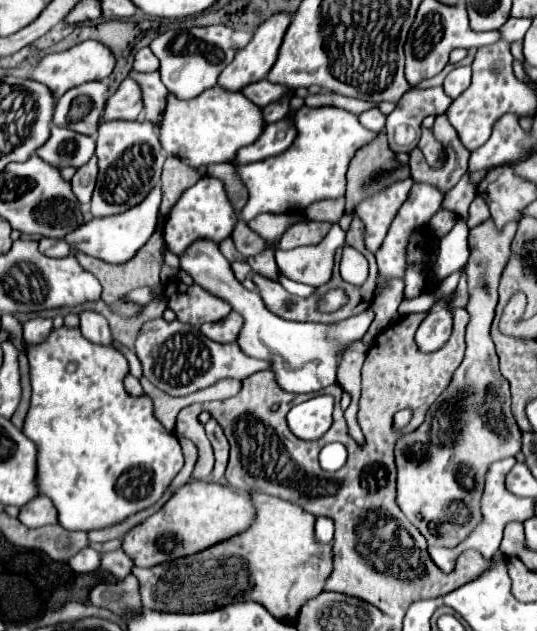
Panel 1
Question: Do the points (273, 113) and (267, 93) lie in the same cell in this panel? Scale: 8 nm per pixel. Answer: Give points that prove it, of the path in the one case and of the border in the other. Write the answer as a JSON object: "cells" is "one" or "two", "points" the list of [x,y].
{"cells":"two","points":[[262,108],[269,107],[269,105],[273,103],[281,103],[283,99],[288,98]]}

